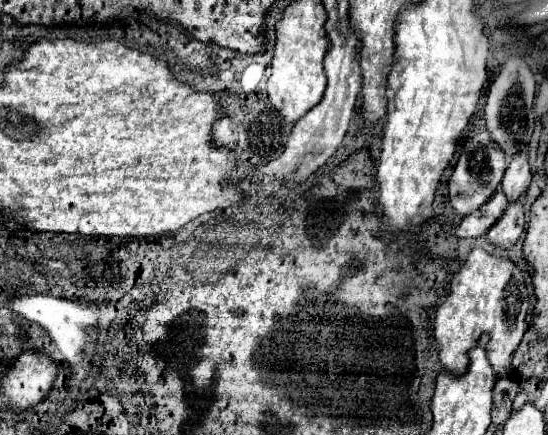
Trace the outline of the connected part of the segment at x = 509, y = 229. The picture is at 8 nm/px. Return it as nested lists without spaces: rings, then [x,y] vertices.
[[[523,198],[511,200],[503,212],[503,216],[487,230],[487,240],[501,248],[511,248],[525,228],[523,216]]]

